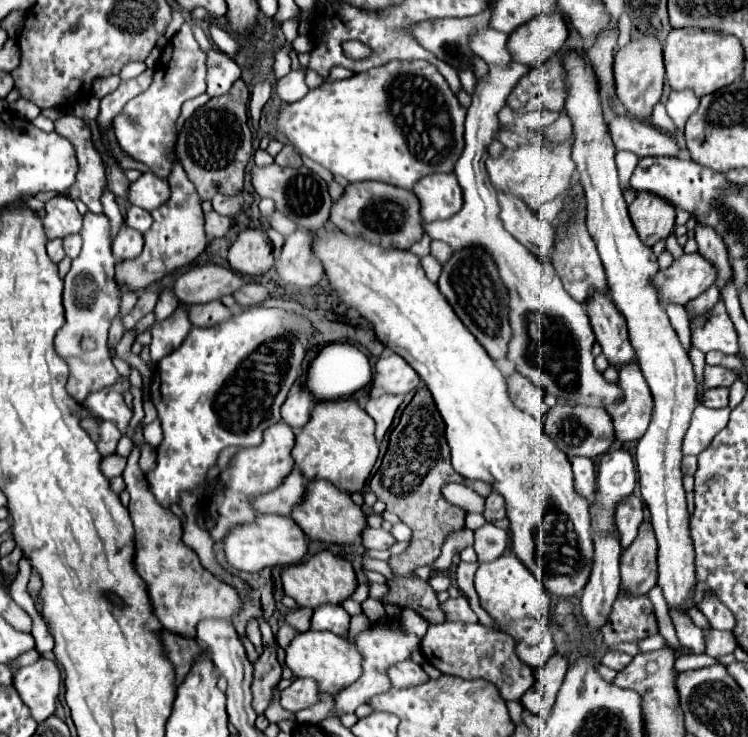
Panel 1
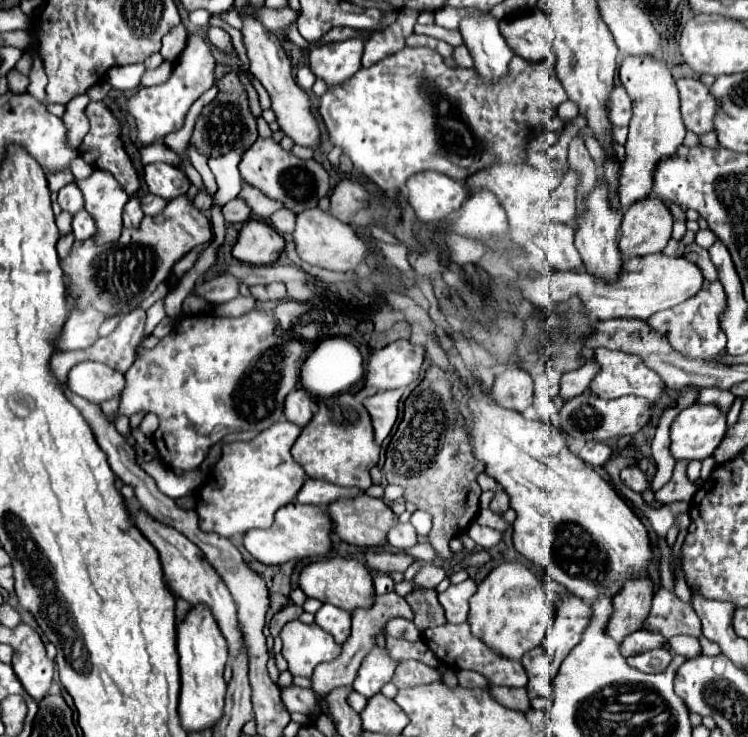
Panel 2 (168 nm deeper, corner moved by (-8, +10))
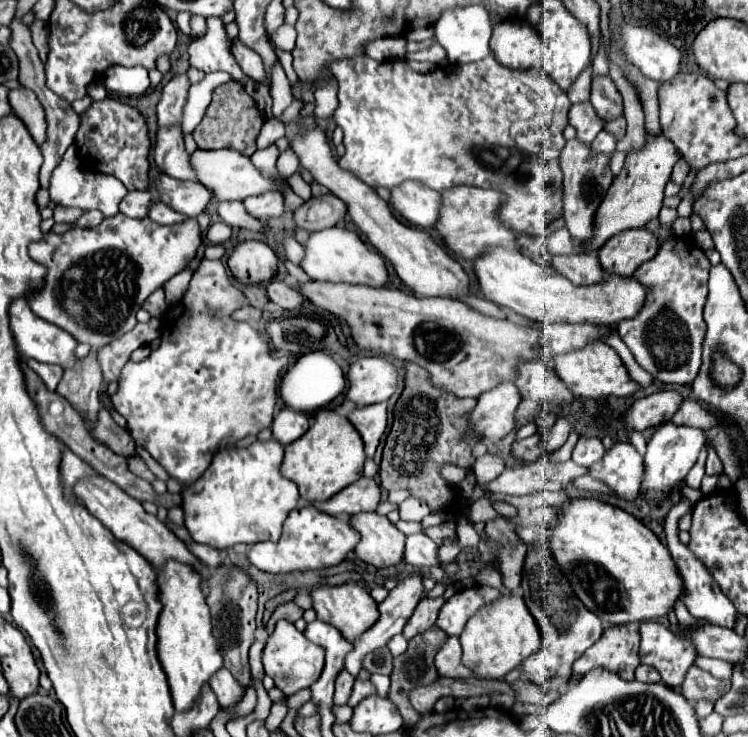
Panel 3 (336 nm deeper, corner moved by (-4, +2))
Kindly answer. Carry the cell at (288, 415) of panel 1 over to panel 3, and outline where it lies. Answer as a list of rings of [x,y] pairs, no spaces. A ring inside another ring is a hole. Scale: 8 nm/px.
[[[282,408],[272,422],[272,436],[284,446],[294,442],[308,430],[308,418],[302,412],[294,412],[290,408]]]

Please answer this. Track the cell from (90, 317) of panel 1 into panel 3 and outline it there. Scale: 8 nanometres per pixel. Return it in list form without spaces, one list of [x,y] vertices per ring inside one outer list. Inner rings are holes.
[[[72,146],[66,150],[58,168],[52,172],[52,182],[50,182],[48,190],[50,190],[50,200],[54,204],[78,206],[78,208],[86,208],[86,210],[100,210],[100,212],[104,212],[106,218],[118,214],[118,204],[122,202],[122,198],[128,192],[126,186],[122,182],[118,182],[118,178],[114,178],[114,176],[100,174],[100,172],[80,172],[76,150]]]

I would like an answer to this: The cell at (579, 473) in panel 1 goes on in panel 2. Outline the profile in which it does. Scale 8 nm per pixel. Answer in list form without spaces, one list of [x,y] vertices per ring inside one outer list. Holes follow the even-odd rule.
[[[588,442],[588,444],[580,450],[580,458],[582,458],[586,464],[594,466],[594,468],[604,466],[604,462],[606,462],[610,456],[612,456],[612,450],[610,450],[610,446],[604,444],[604,442]]]

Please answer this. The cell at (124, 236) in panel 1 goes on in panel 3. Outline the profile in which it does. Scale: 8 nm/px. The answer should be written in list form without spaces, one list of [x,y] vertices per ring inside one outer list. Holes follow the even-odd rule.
[[[138,190],[138,192],[128,192],[124,200],[120,202],[120,212],[132,218],[144,218],[148,216],[148,208],[152,204],[152,196],[148,190]]]

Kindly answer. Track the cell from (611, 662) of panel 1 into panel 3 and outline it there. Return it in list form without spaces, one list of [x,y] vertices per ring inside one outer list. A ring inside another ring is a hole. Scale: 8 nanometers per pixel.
[[[658,622],[640,624],[640,660],[642,664],[654,666],[662,682],[672,690],[680,690],[686,670],[694,664],[698,652],[690,640],[676,638],[666,626]]]

